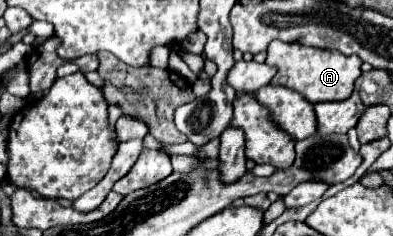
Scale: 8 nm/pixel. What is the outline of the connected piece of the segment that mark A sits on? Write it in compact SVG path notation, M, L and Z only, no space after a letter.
M281 41L269 43L265 63L277 67L277 75L271 79L271 85L283 85L295 89L311 103L347 99L353 93L355 79L361 75L359 57L347 57L339 51L313 49L313 47L303 47L297 43L281 43Z

